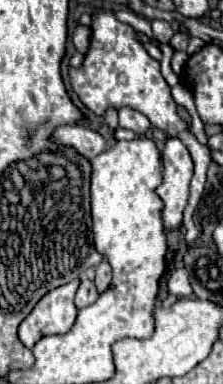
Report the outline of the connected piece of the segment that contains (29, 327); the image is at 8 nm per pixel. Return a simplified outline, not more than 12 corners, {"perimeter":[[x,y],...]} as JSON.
{"perimeter":[[76,279],[36,303],[20,323],[28,349],[46,335],[72,329]]}

